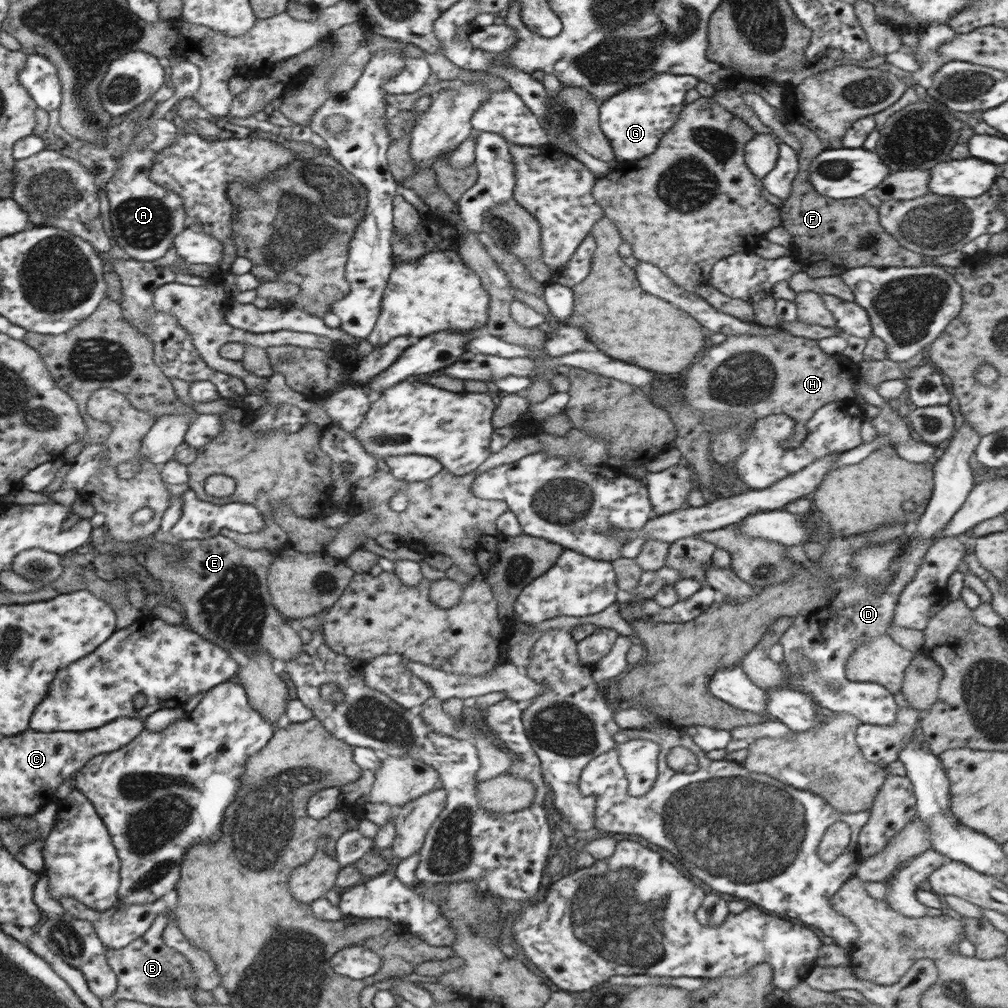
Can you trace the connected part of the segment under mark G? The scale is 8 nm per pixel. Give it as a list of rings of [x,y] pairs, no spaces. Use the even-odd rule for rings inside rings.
[[[675,73],[656,74],[654,78],[614,93],[608,100],[599,104],[599,122],[603,134],[611,143],[616,162],[632,163],[651,156],[660,145],[660,140],[680,119],[686,102],[684,96],[688,90],[696,88],[699,80],[690,75],[676,76]]]

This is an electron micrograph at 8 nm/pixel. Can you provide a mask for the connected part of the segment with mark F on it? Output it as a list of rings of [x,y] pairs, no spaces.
[[[787,121],[785,128],[786,131],[792,133],[803,147],[802,153],[798,155],[800,163],[798,175],[793,181],[789,198],[784,200],[784,204],[781,207],[781,226],[792,235],[793,244],[798,249],[798,259],[801,263],[813,264],[818,261],[831,261],[838,266],[845,266],[846,269],[858,267],[919,267],[924,265],[922,255],[900,248],[895,237],[888,234],[885,228],[882,228],[877,208],[868,203],[866,199],[857,197],[856,199],[836,200],[821,196],[816,192],[807,180],[807,170],[816,159],[816,156],[826,150],[824,148],[825,145],[812,130],[802,124]]]

